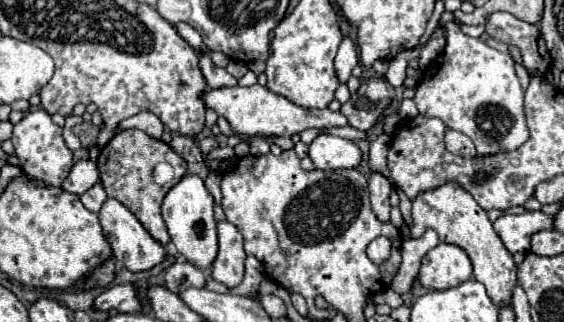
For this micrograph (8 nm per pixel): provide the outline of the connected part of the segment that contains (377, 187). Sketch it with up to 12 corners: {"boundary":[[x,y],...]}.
{"boundary":[[381,173],[369,175],[371,209],[389,221],[391,183]]}

